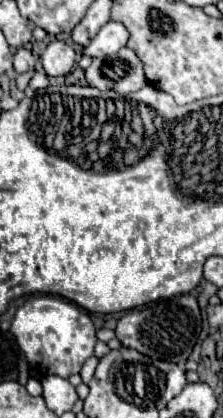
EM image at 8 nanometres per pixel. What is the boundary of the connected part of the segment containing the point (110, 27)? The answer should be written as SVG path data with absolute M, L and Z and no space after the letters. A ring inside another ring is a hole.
M109 20L85 48L85 54L93 58L109 56L119 52L127 44L127 40L129 40L129 30L121 22Z

